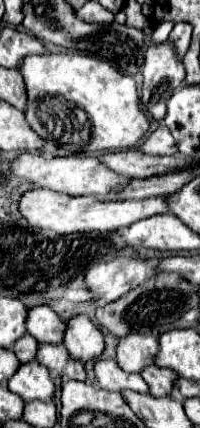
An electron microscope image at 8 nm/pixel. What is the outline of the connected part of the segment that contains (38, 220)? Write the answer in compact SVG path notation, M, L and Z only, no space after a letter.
M29 189L19 197L19 209L29 225L55 231L59 235L69 233L107 233L119 227L127 227L139 219L169 213L165 197L149 197L141 201L97 201L93 197L69 197L47 189Z

